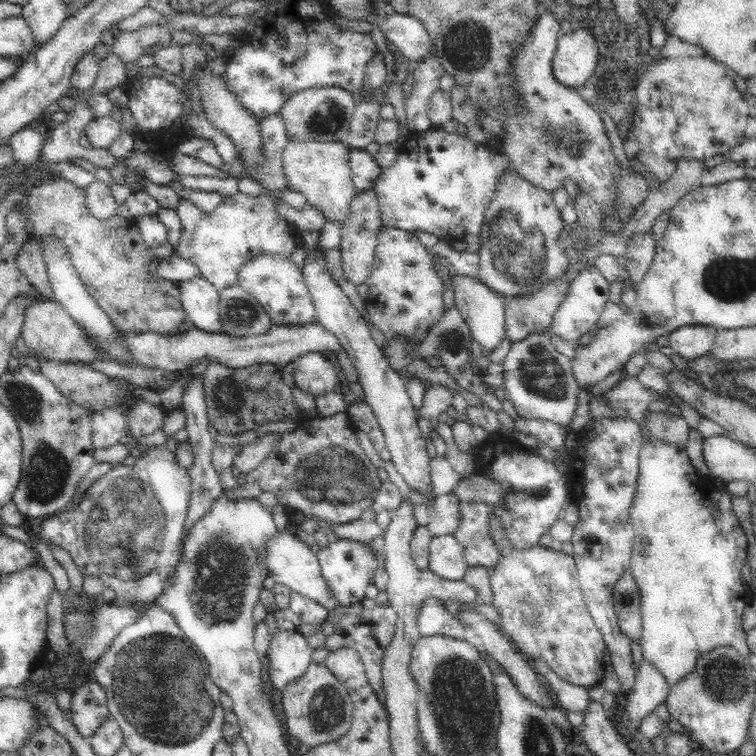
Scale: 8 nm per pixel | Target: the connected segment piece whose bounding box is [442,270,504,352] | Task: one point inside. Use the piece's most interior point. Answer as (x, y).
(482, 312)

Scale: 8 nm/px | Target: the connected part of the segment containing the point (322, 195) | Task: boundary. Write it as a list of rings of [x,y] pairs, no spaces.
[[[288,141],[283,152],[283,171],[288,181],[289,190],[301,192],[306,198],[306,205],[321,215],[323,222],[333,222],[340,230],[350,216],[352,200],[356,189],[351,179],[347,158],[348,146],[343,142],[308,141],[300,144]]]

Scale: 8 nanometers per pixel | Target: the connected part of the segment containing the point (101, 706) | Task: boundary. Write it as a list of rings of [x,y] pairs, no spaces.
[[[98,682],[75,686],[71,696],[71,723],[84,739],[91,739],[94,730],[109,715],[104,690]]]

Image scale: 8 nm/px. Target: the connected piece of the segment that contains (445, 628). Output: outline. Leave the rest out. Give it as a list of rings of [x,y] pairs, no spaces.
[[[428,598],[426,604],[422,606],[417,620],[421,636],[440,635],[443,637],[448,636],[454,640],[463,640],[463,623],[446,614],[439,602],[440,600]]]

